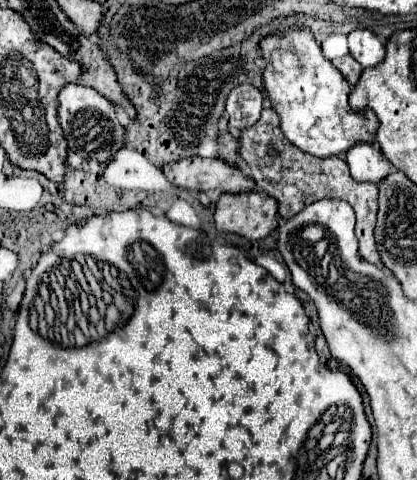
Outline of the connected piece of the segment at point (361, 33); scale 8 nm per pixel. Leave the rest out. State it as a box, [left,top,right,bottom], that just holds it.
[349,28,385,68]

